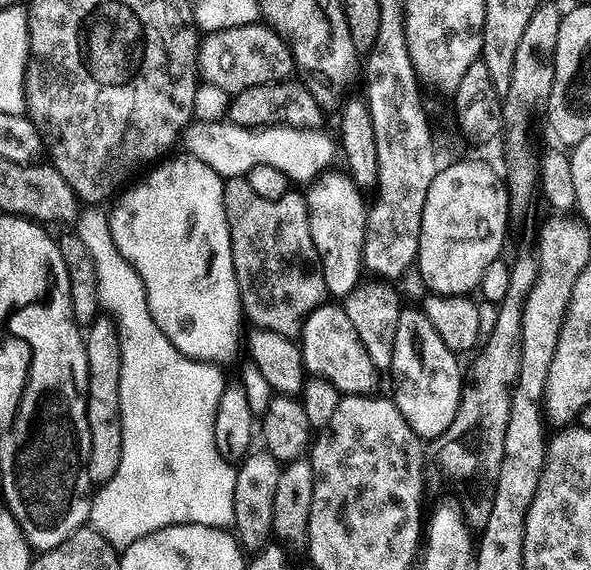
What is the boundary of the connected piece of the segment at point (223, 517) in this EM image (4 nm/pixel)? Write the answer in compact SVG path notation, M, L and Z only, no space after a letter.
M82 208L76 216L75 231L79 239L83 239L95 263L99 306L111 318L119 335L119 411L123 427L123 456L119 458L119 471L115 471L115 475L111 475L111 479L92 494L88 524L118 551L125 550L135 543L135 539L146 537L164 525L210 525L216 529L232 526L237 470L234 462L219 455L219 447L215 447L215 415L221 405L227 378L221 374L220 364L194 361L183 356L169 342L167 335L159 331L147 307L143 279L139 279L135 267L123 259L123 251L115 247L109 213L101 209L104 208Z

